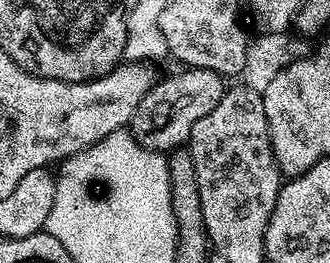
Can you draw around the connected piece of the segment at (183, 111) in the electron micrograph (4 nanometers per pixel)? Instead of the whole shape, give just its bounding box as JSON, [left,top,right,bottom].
[128,67,228,154]

